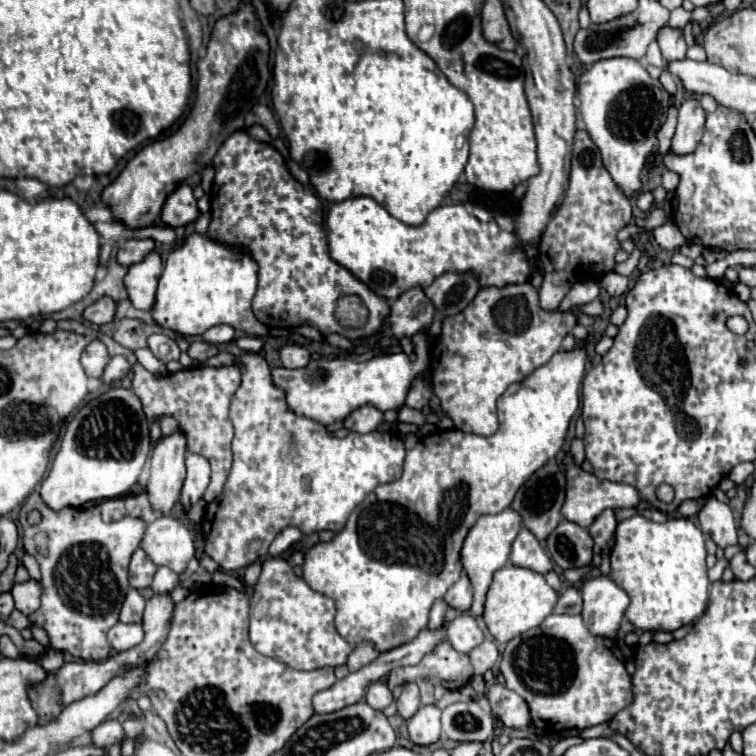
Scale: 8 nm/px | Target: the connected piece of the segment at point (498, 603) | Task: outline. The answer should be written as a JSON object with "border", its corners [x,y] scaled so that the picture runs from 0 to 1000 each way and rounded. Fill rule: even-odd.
{"border":[[[672,746],[672,749],[661,751],[661,757],[656,757],[656,762],[646,778],[643,802],[640,802],[640,823],[648,833],[648,839],[659,849],[669,852],[677,844],[683,844],[704,831],[712,831],[720,823],[720,817],[725,812],[730,812],[735,796],[738,796],[738,786],[733,778],[728,778],[722,772],[717,759],[704,757],[698,751],[683,751],[677,746]]]}

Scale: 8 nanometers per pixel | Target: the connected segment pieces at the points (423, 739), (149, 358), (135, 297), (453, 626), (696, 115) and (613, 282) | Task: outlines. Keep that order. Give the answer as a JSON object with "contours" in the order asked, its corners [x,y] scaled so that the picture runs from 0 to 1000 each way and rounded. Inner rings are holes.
{"contours":[[[[577,931],[556,934],[556,939],[540,952],[540,971],[548,984],[566,987],[582,976],[582,944],[585,939]]],[[[183,460],[177,468],[180,468],[183,479],[185,479],[196,492],[201,492],[201,495],[206,495],[206,497],[220,497],[220,495],[222,495],[220,484],[198,466],[198,460]]],[[[201,331],[188,347],[175,349],[164,376],[169,381],[172,397],[180,407],[185,410],[201,410],[206,402],[206,381],[209,381],[209,368],[217,357],[214,341],[206,331]]],[[[608,815],[608,817],[598,820],[595,828],[593,828],[593,849],[606,862],[619,865],[638,847],[640,847],[640,839],[638,839],[638,833],[632,831],[632,825],[624,815]]],[[[910,130],[907,135],[902,135],[897,146],[897,167],[886,198],[894,204],[915,201],[926,188],[931,159],[934,159],[934,146],[926,140],[921,130]]],[[[804,360],[796,370],[794,370],[794,376],[796,376],[796,381],[807,389],[807,394],[817,394],[817,392],[823,392],[823,389],[828,389],[831,386],[831,365],[817,365],[815,360]]]]}

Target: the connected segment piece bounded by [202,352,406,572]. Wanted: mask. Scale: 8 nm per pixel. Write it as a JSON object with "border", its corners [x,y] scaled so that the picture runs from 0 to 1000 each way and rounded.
{"border":[[[325,466],[320,471],[315,471],[315,484],[320,484],[320,508],[317,513],[312,516],[310,526],[307,526],[307,534],[304,534],[304,556],[310,561],[310,582],[307,582],[307,601],[310,601],[310,614],[307,614],[307,622],[302,627],[302,635],[299,635],[299,643],[296,643],[296,653],[280,664],[275,672],[272,672],[272,680],[270,680],[270,688],[267,688],[267,701],[270,701],[270,712],[272,712],[272,722],[270,722],[270,730],[296,754],[296,757],[310,757],[310,754],[317,754],[317,751],[325,751],[331,749],[333,743],[341,743],[347,738],[352,738],[354,733],[354,722],[357,717],[365,712],[365,706],[376,698],[376,696],[392,696],[397,698],[402,706],[413,706],[413,704],[423,704],[423,701],[439,701],[439,704],[450,704],[455,696],[458,696],[458,688],[463,683],[463,677],[481,661],[481,656],[487,656],[497,643],[503,640],[511,640],[511,638],[521,638],[532,630],[532,611],[534,611],[534,587],[529,579],[513,574],[513,571],[487,571],[487,574],[474,574],[474,571],[463,571],[458,579],[439,579],[429,566],[426,561],[410,556],[410,553],[402,553],[402,550],[394,550],[389,548],[381,534],[378,534],[378,521],[362,511],[360,505],[360,489],[354,484],[354,479],[344,471],[344,468],[336,468],[336,466]]]}

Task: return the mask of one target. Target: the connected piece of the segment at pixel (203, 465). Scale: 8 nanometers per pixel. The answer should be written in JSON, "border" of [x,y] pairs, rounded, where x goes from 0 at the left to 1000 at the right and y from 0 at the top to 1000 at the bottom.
{"border":[[[265,601],[246,603],[246,635],[241,643],[241,667],[249,672],[259,667],[278,640],[278,614]]]}

